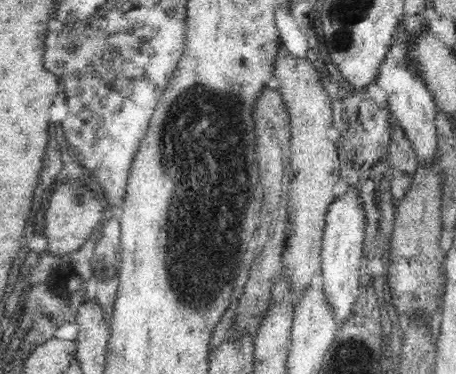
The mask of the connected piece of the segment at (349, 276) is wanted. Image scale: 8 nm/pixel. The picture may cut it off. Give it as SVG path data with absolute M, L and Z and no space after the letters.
M349 186L349 190L342 198L335 198L329 204L324 220L325 229L320 253L322 261L318 279L323 284L325 295L328 295L328 304L332 305L336 325L343 327L345 319L353 313L353 305L361 288L359 275L366 226L364 203L357 192Z

